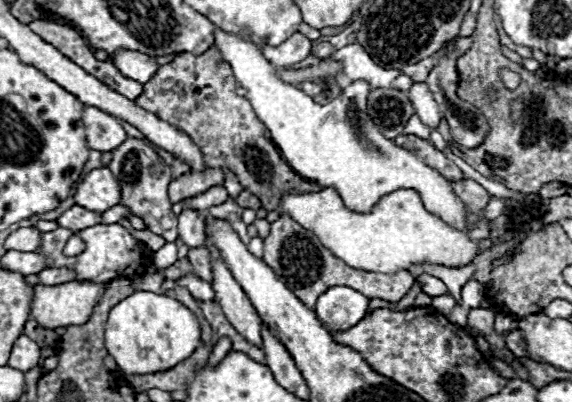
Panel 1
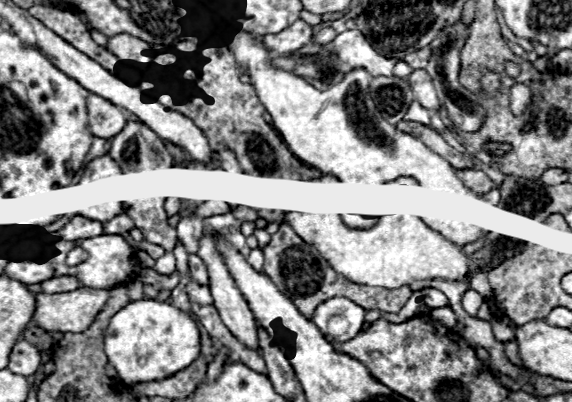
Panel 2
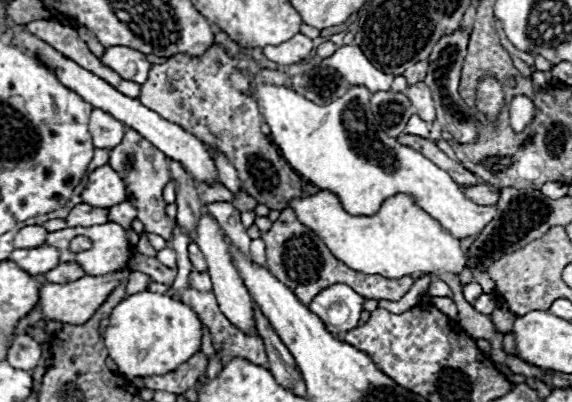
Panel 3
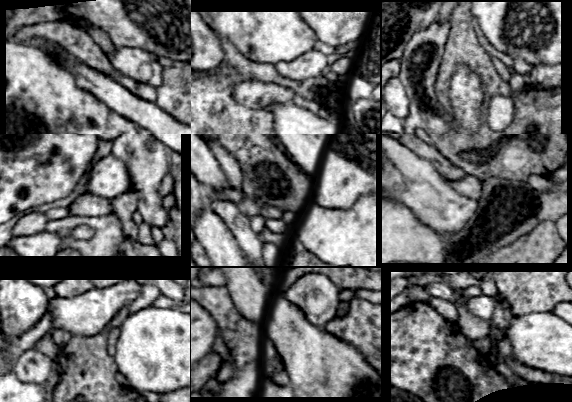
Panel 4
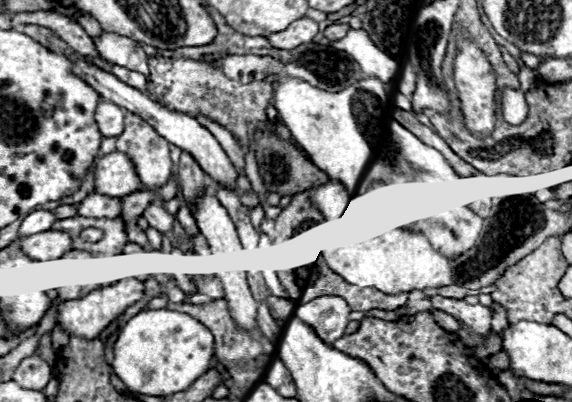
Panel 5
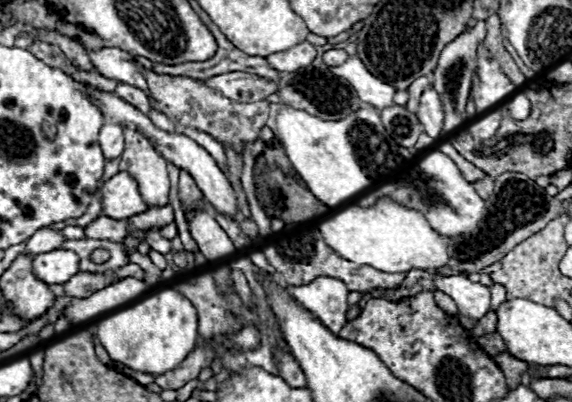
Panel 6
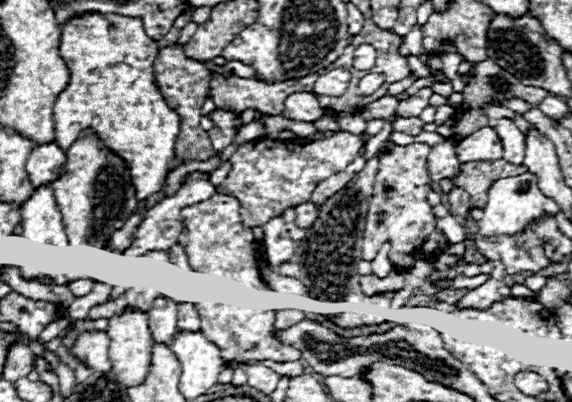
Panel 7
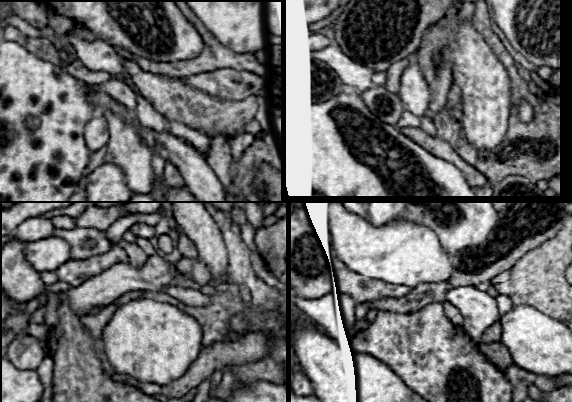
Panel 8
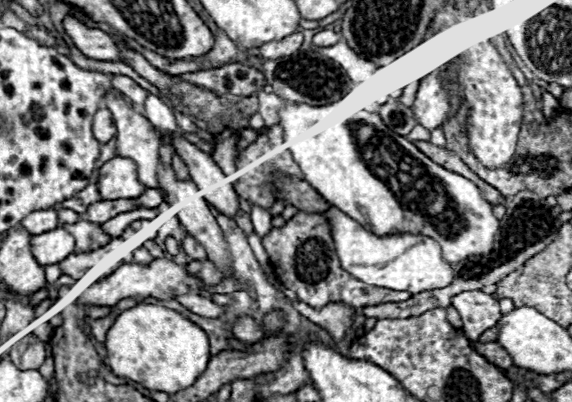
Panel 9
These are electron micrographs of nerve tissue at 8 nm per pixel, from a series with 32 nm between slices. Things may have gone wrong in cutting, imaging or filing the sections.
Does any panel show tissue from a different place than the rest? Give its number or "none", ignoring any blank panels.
7

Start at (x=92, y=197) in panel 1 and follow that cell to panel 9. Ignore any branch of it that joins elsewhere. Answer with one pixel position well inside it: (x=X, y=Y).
(x=118, y=181)

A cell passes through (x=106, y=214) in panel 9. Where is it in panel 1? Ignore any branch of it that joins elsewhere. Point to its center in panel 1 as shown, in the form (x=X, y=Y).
(x=79, y=217)

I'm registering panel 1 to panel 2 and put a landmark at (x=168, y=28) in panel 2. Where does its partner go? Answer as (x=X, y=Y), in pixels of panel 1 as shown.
(x=167, y=39)

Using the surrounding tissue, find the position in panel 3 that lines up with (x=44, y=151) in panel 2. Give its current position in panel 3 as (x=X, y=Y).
(x=43, y=161)

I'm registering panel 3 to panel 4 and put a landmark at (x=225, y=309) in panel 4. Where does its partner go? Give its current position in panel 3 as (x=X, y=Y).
(x=211, y=310)

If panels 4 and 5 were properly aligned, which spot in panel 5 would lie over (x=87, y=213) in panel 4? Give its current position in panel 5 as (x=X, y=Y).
(x=92, y=214)

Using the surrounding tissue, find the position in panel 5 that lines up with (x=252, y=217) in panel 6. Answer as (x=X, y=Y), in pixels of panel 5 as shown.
(x=252, y=192)

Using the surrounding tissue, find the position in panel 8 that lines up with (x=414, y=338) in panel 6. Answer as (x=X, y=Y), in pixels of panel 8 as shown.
(x=424, y=349)

